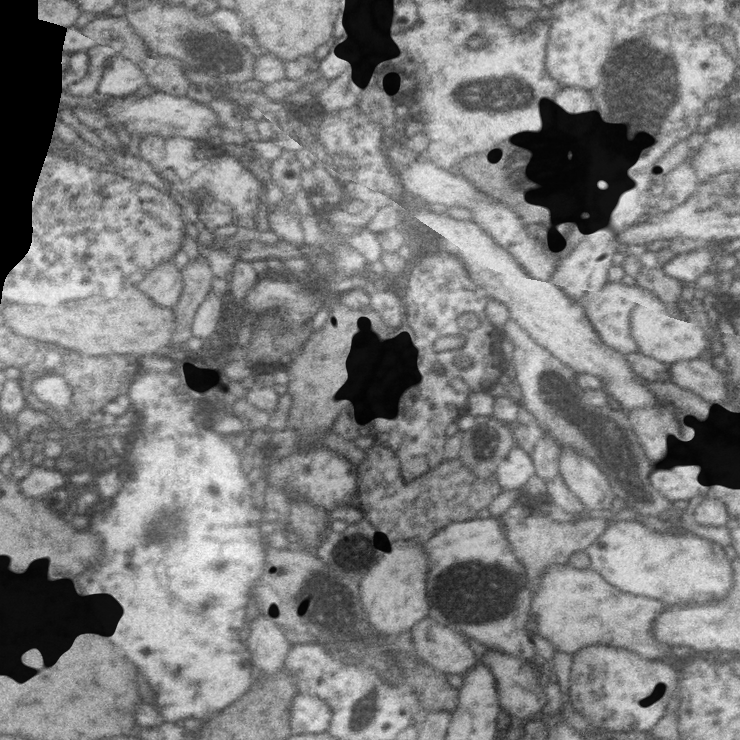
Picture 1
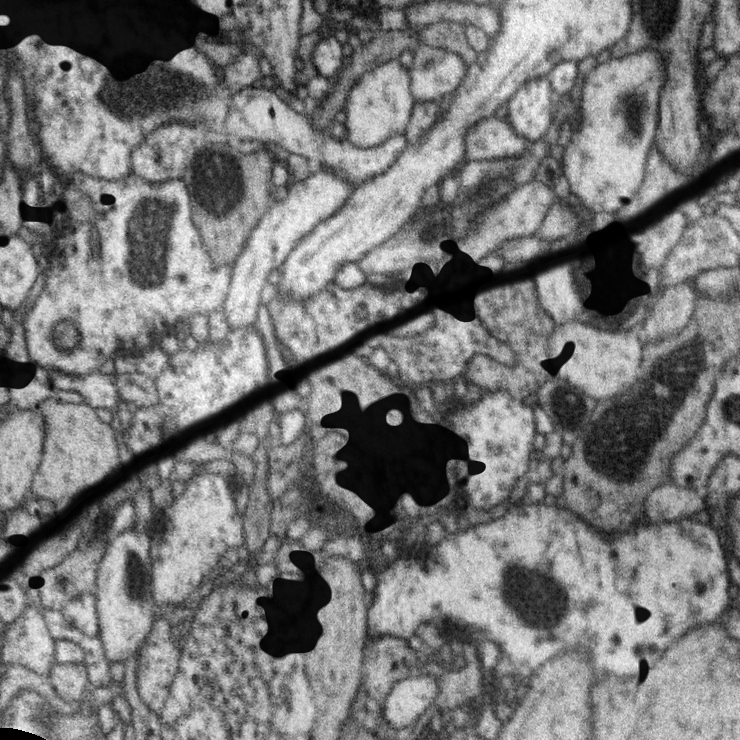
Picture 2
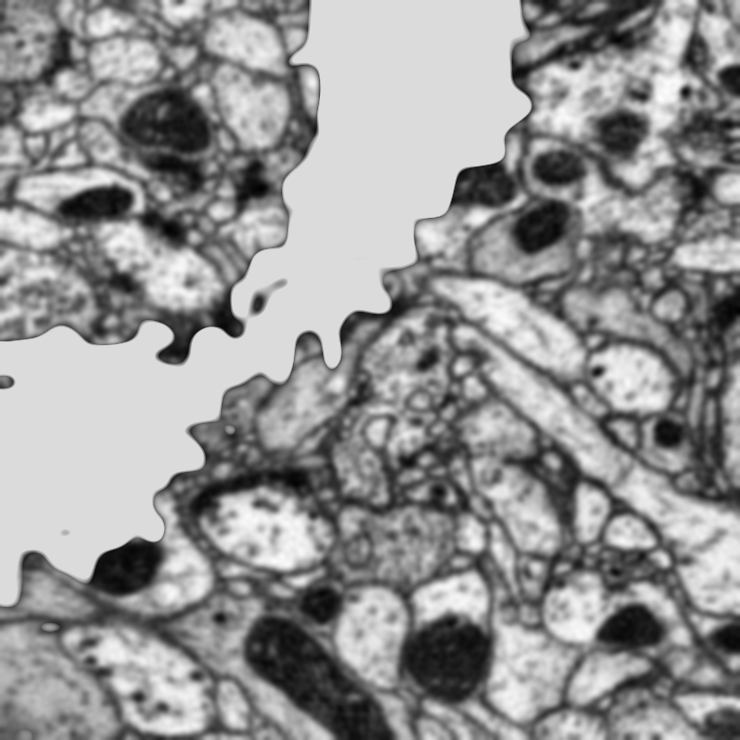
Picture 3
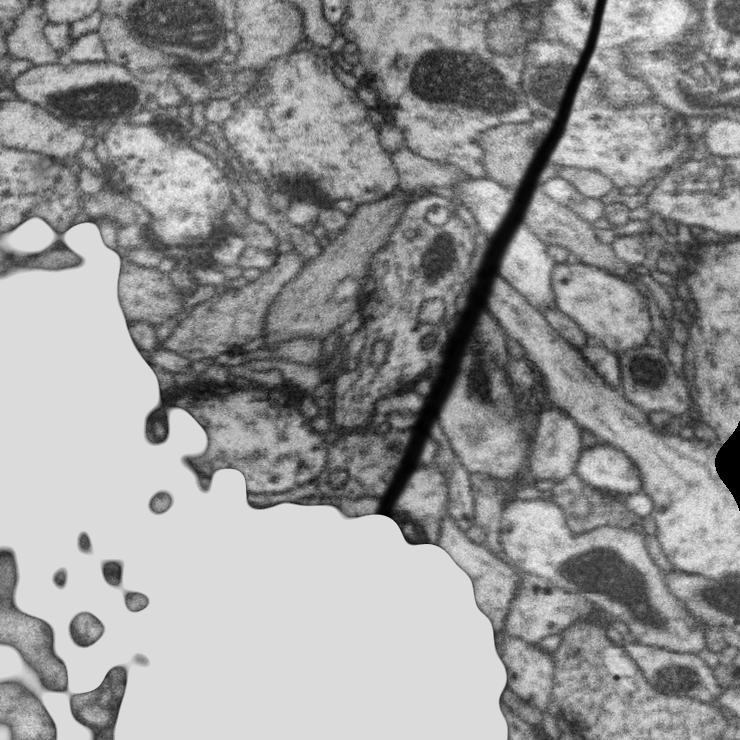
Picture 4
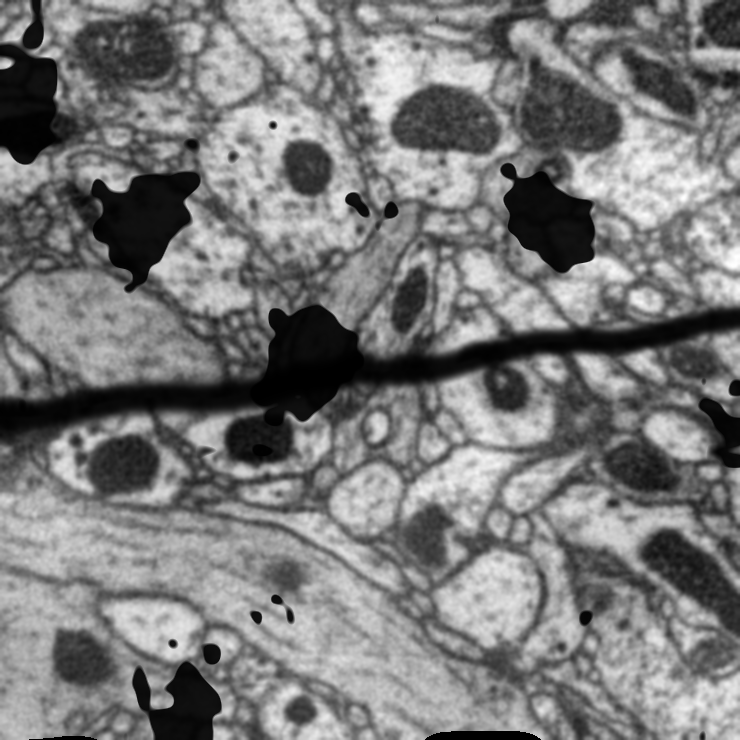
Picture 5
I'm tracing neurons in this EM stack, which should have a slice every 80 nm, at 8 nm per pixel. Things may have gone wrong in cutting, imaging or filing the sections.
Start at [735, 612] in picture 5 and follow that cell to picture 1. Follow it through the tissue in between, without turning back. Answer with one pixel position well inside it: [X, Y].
[683, 570]

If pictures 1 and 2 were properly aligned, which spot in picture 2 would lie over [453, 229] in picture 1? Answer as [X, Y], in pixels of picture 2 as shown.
[283, 287]

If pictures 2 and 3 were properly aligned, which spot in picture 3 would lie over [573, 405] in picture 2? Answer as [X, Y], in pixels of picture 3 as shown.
[319, 614]

